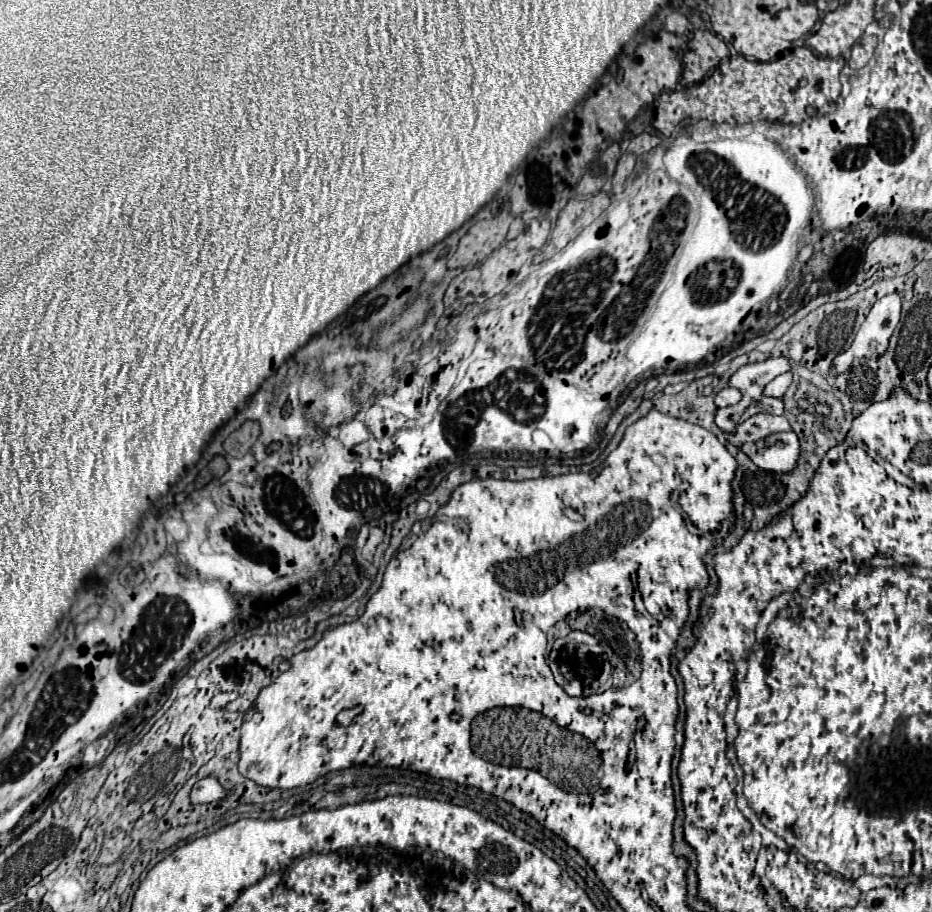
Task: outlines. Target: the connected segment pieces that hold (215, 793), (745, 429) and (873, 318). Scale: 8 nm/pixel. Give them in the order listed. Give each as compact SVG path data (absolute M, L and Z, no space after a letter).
M207 776L194 784L190 798L192 798L192 804L208 804L219 801L227 795L228 792L215 777Z
M756 414L742 422L736 430L736 434L728 434L728 442L734 446L740 446L744 442L758 442L770 434L786 432L790 430L790 424L786 416L772 416L772 414Z
M890 294L890 296L880 298L872 306L864 324L860 326L852 346L840 352L832 360L831 374L842 374L856 359L872 358L872 356L882 354L888 348L888 340L898 322L900 322L900 296Z

